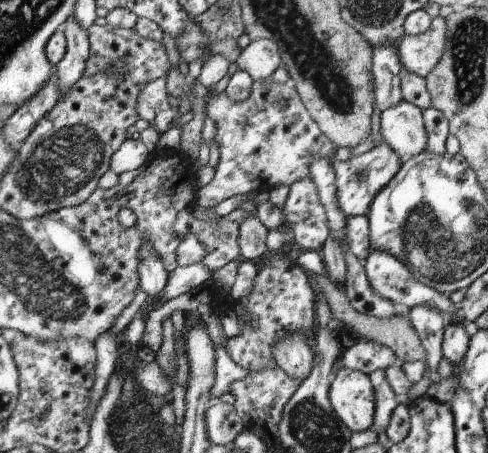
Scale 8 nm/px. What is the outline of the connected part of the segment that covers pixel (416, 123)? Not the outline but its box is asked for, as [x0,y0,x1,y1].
[380,99,428,157]

